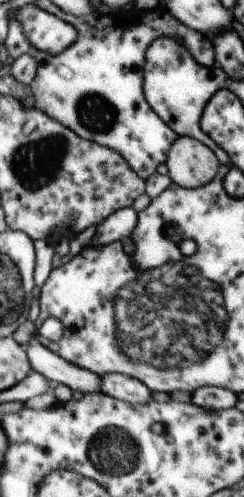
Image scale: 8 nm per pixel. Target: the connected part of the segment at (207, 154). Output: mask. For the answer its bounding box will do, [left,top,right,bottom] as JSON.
[166,136,219,188]

